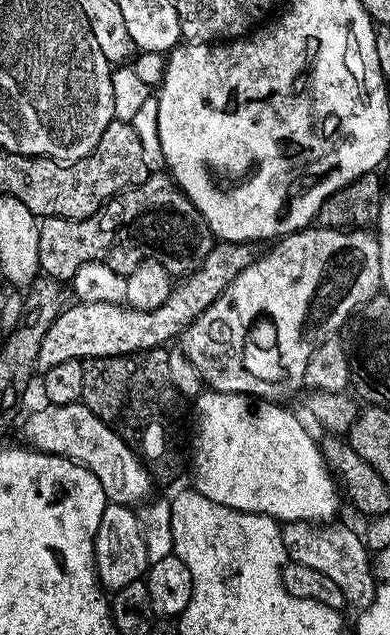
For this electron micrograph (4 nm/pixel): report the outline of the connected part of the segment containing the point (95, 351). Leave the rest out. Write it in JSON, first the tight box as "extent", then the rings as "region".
{"extent":[37,241,254,371],"region":[[[217,241],[205,258],[199,259],[191,274],[183,275],[173,285],[166,304],[153,310],[136,310],[127,304],[106,304],[105,302],[77,301],[60,311],[60,315],[50,324],[46,336],[42,336],[42,348],[38,348],[37,371],[54,368],[65,360],[87,360],[109,358],[123,354],[136,354],[139,350],[154,350],[163,347],[171,338],[179,339],[184,330],[254,260],[253,247],[247,242]]]}

